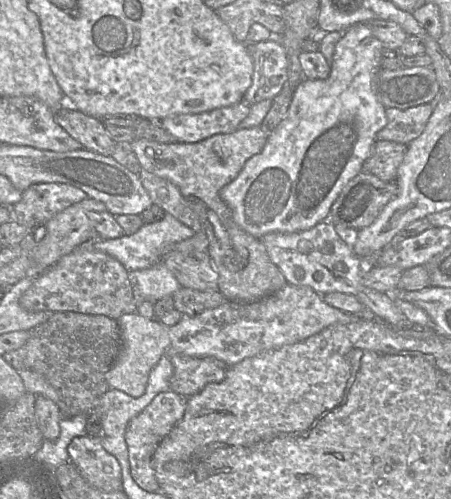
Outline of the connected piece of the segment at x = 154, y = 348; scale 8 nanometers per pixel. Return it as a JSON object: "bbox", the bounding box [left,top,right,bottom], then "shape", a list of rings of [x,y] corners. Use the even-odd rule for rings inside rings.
{"bbox":[106,312,170,398],"shape":[[[137,312],[123,315],[117,321],[121,330],[122,346],[116,362],[106,374],[106,381],[109,388],[138,398],[145,393],[152,368],[164,354],[169,353],[170,327],[156,318],[147,319]]]}

